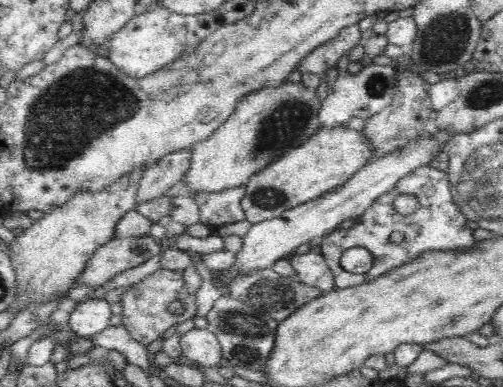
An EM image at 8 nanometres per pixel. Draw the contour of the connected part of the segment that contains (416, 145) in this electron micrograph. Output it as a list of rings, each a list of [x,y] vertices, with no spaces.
[[[439,131],[437,135],[426,134],[420,136],[418,139],[411,141],[411,143],[407,143],[405,147],[387,153],[385,157],[374,158],[355,173],[355,175],[352,175],[345,183],[343,183],[343,185],[335,187],[335,189],[324,193],[321,197],[312,199],[307,203],[302,203],[293,209],[288,209],[275,219],[267,219],[261,223],[253,224],[247,234],[242,237],[243,245],[241,246],[241,249],[234,253],[237,256],[237,259],[235,259],[235,265],[220,272],[216,271],[214,279],[215,285],[217,287],[226,285],[229,288],[229,283],[235,281],[239,275],[247,275],[250,272],[255,272],[259,269],[272,268],[277,261],[288,258],[292,253],[295,253],[299,245],[309,243],[313,237],[326,236],[337,230],[338,225],[346,219],[355,219],[355,217],[363,215],[363,212],[367,211],[367,208],[375,201],[375,199],[380,195],[391,191],[391,188],[394,188],[397,181],[403,176],[410,174],[417,168],[430,166],[431,158],[436,156],[436,153],[439,150],[445,150],[446,152],[447,142],[451,139],[451,136],[454,136],[455,134],[457,134],[457,132]]]

